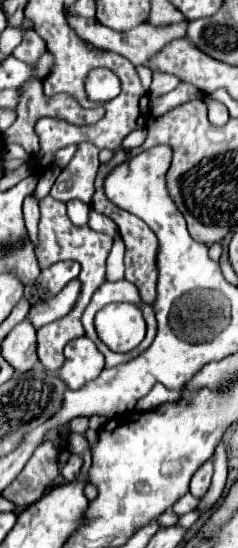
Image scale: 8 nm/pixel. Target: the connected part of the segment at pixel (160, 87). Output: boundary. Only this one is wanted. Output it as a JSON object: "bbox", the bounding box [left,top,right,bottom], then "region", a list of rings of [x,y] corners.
{"bbox":[150,71,181,95],"region":[[[153,71],[153,83],[151,83],[150,94],[151,95],[163,95],[172,91],[179,85],[181,81],[171,75],[171,73],[163,73],[163,71]]]}

